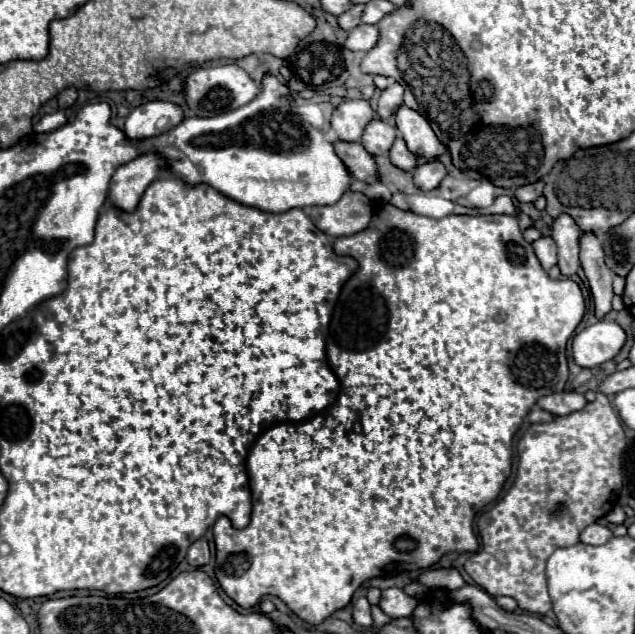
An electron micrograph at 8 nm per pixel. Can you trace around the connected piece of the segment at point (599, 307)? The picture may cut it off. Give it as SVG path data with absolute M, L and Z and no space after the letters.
M594 234L580 236L580 262L590 284L590 292L594 296L596 318L602 320L612 310L614 272L610 272L610 268L604 264L604 250Z

